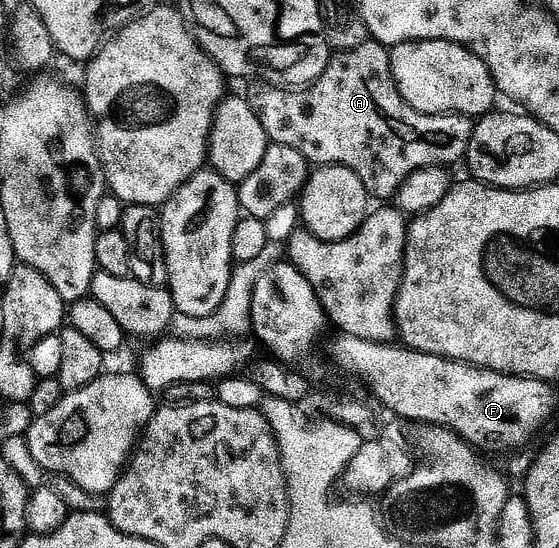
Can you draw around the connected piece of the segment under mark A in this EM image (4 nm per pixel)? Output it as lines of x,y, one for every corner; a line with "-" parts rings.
368,39
357,47
352,49
344,49
336,52
328,63
325,72
318,79
306,87
263,87
256,97
253,97
255,106
255,114
261,119
261,123
265,127
268,138
276,145
284,145
285,147
293,147
297,151
301,151
301,155
305,155
308,162
314,163
316,166
325,165
344,165
349,167
363,181
363,186
367,188
368,194
372,198
375,197
391,197
394,198
398,194
399,188
405,183
405,179
409,179
409,175
413,175
413,171
421,171
430,165
442,165
444,167
454,166
454,161
462,162
467,156
467,148
471,142
471,131
473,128
472,118
462,115
452,115
449,113
438,113
437,115
429,115
417,111
413,107
409,107
409,103
405,103
405,99
399,93
399,87
395,84
393,75
391,74
391,54
388,46
379,44
374,39

